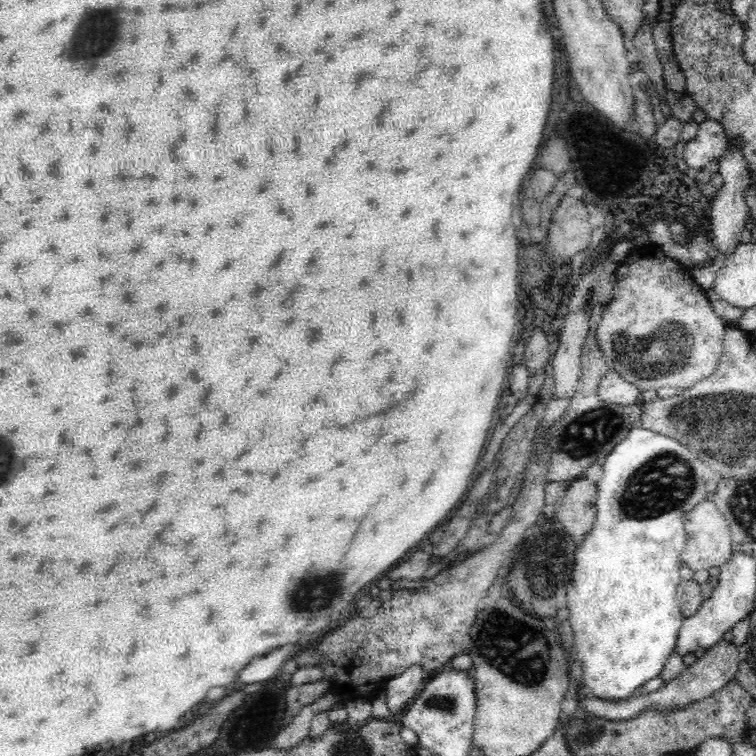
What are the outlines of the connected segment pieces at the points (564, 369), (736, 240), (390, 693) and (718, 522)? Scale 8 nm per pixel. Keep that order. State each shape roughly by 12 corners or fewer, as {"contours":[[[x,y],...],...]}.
{"contours":[[[590,304],[564,312],[554,364],[554,396],[538,436],[570,408],[582,376]],[[736,144],[718,160],[710,240],[724,256],[742,244],[748,162]],[[422,664],[386,684],[390,720],[402,714],[430,676]],[[716,502],[684,516],[682,562],[718,572],[730,560],[732,530]]]}

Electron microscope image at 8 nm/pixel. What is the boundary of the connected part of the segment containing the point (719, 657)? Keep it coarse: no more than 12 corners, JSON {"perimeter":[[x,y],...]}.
{"perimeter":[[720,640],[676,680],[622,702],[580,700],[590,716],[624,722],[650,706],[670,710],[736,678],[740,648]]}

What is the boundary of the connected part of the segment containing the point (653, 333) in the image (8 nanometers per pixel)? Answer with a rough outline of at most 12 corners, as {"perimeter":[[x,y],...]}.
{"perimeter":[[650,242],[596,344],[642,394],[716,372],[728,326]]}

